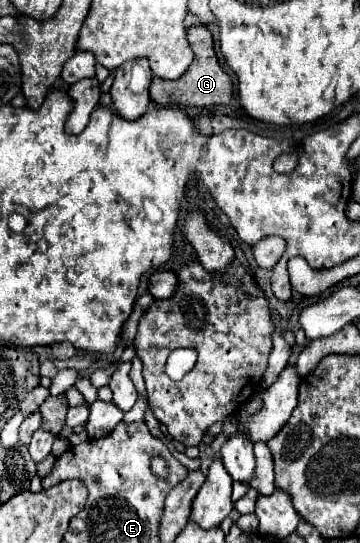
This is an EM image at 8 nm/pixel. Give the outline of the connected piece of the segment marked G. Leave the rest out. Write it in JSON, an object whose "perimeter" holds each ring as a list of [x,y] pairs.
{"perimeter":[[[206,25],[188,27],[188,41],[190,41],[190,47],[196,55],[192,67],[176,81],[166,81],[166,79],[154,77],[152,85],[150,85],[152,101],[158,103],[158,105],[184,105],[184,107],[210,107],[210,105],[230,103],[230,99],[232,99],[232,79],[218,63],[212,33],[208,31],[208,27]]]}

